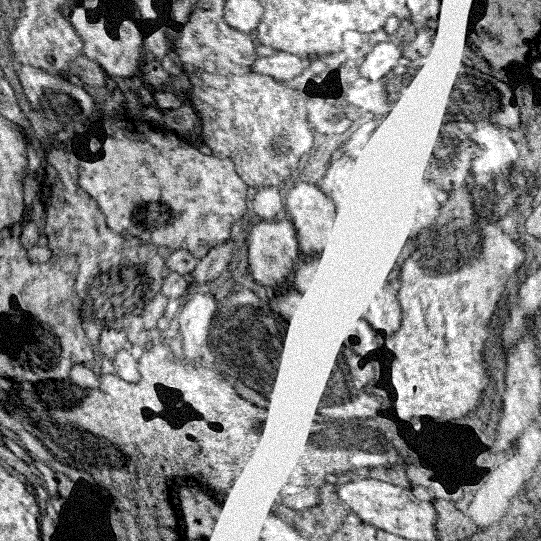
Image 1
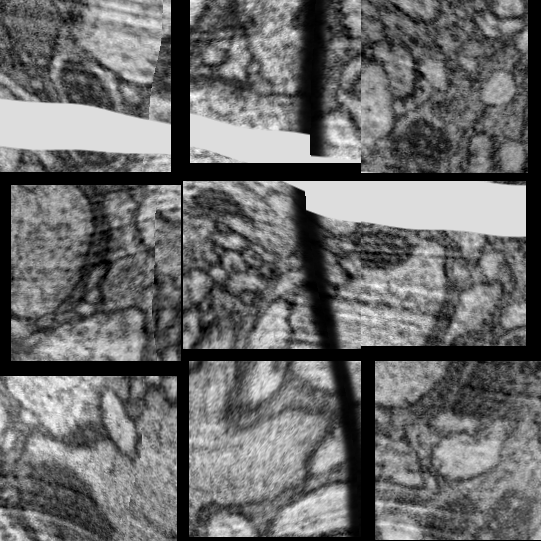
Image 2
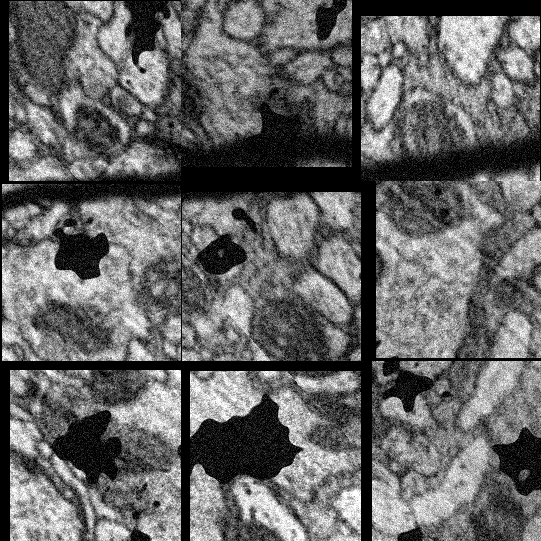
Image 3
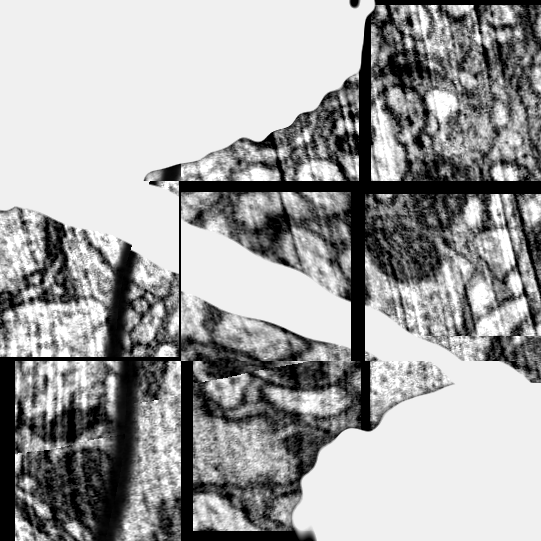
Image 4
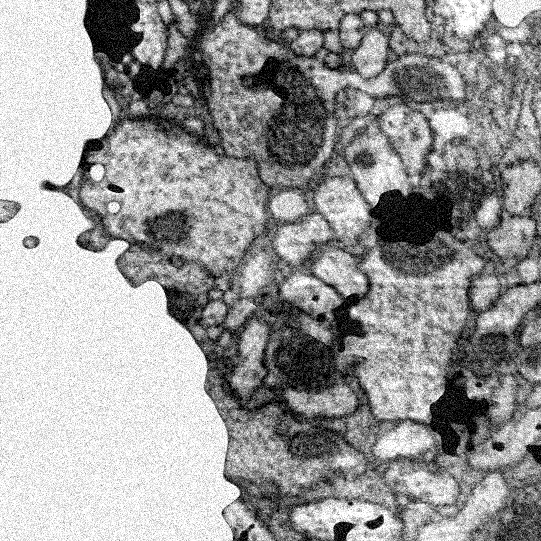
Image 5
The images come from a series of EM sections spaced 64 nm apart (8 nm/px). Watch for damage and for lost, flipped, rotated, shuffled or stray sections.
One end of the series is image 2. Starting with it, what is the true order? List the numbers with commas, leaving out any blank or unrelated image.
2, 4, 5, 3, 1

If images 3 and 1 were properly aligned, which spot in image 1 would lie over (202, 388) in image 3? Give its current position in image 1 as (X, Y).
(129, 390)

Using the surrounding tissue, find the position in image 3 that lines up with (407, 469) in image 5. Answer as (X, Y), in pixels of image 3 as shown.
(397, 434)

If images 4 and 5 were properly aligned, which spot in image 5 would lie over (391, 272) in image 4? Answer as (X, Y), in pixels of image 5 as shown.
(393, 268)

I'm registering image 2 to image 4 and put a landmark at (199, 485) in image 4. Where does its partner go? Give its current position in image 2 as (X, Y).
(225, 511)

